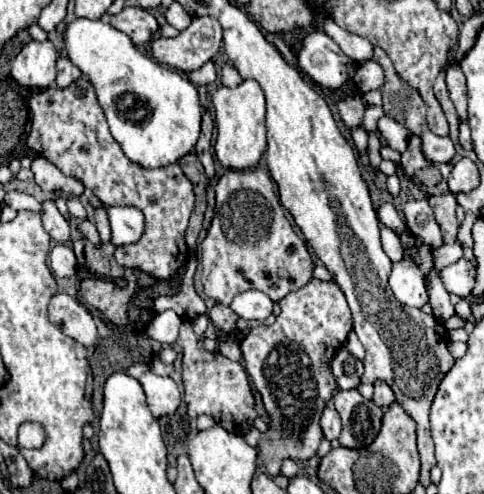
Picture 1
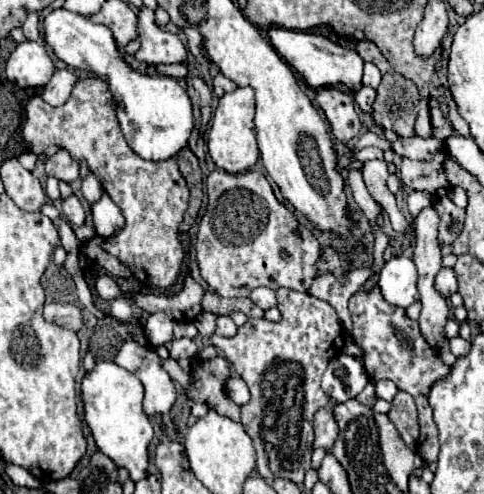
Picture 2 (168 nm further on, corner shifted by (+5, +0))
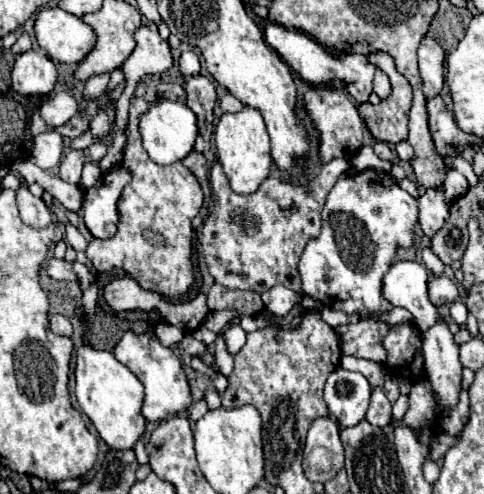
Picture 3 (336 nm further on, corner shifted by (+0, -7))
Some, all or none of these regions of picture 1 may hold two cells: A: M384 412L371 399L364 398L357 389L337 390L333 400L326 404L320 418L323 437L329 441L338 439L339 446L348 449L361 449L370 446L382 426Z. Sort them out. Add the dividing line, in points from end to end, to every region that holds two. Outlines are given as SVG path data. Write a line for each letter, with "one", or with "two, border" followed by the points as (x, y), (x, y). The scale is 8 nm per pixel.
A: two, border (333, 400), (332, 404), (339, 415), (341, 424), (338, 439)

